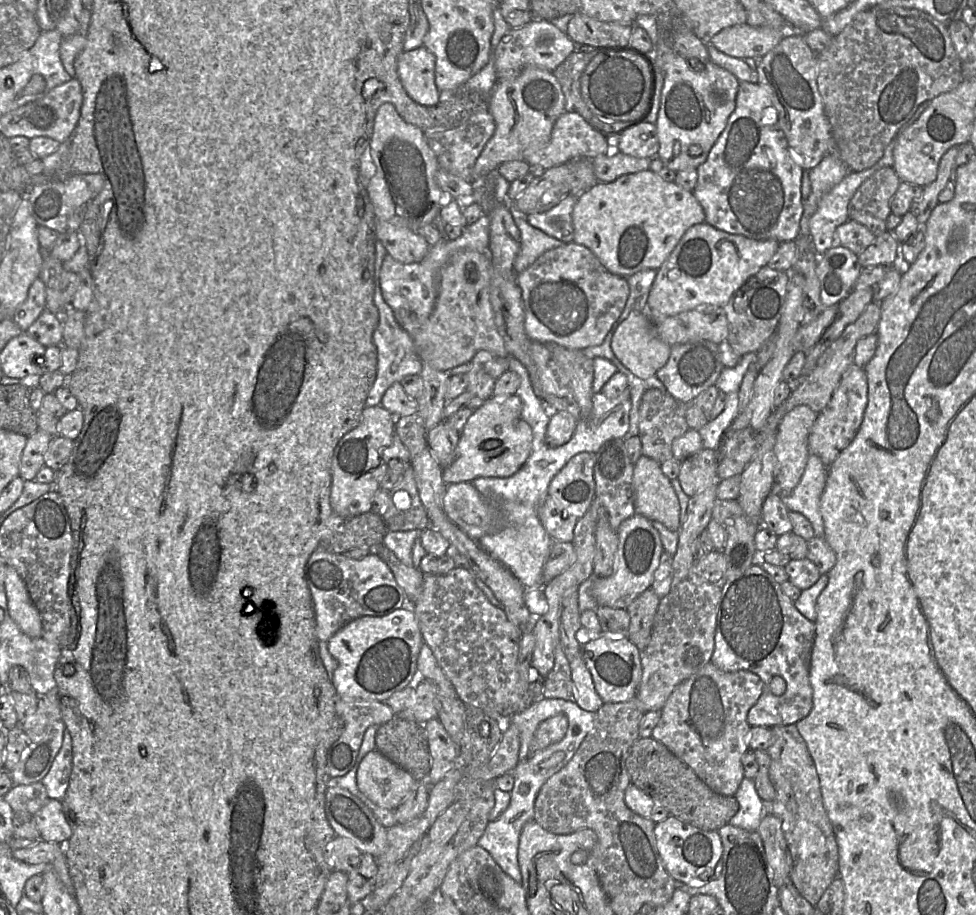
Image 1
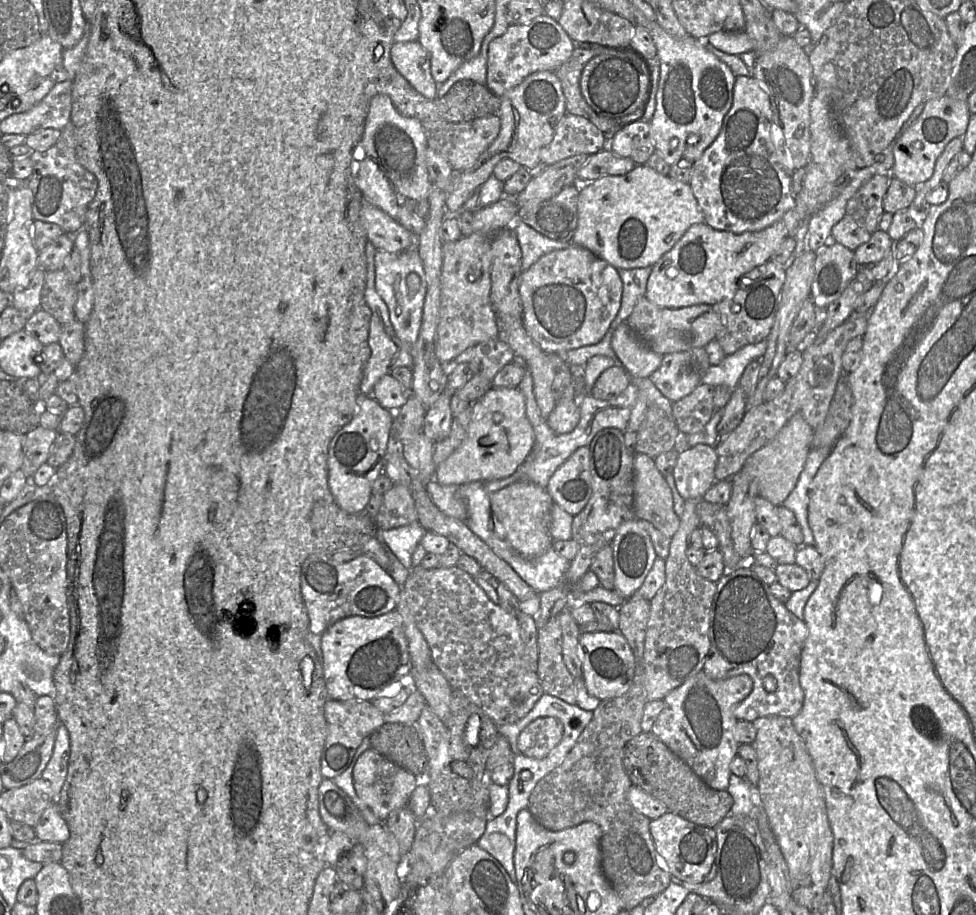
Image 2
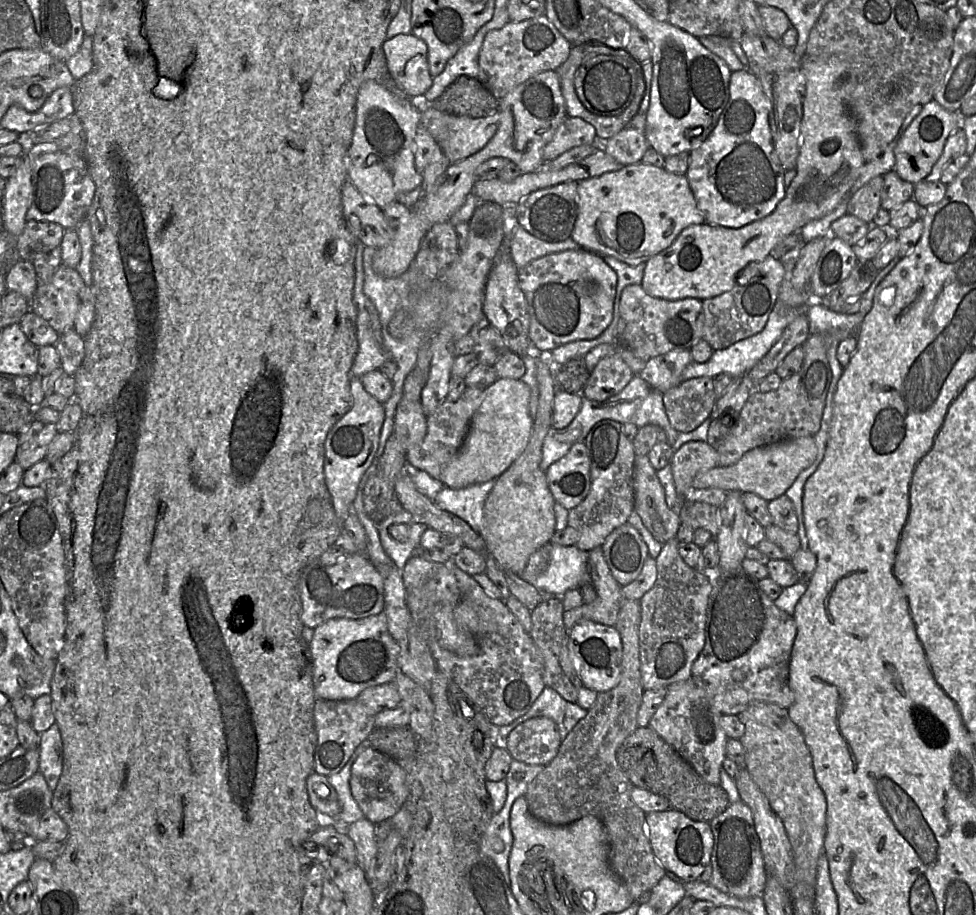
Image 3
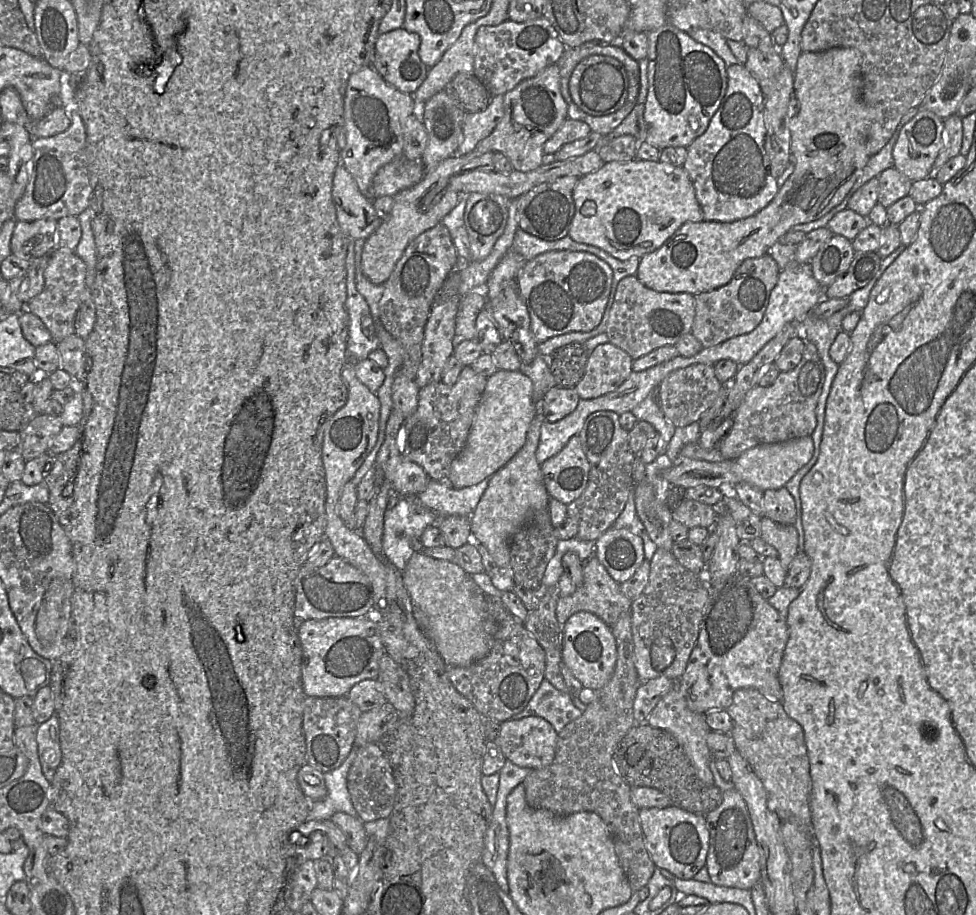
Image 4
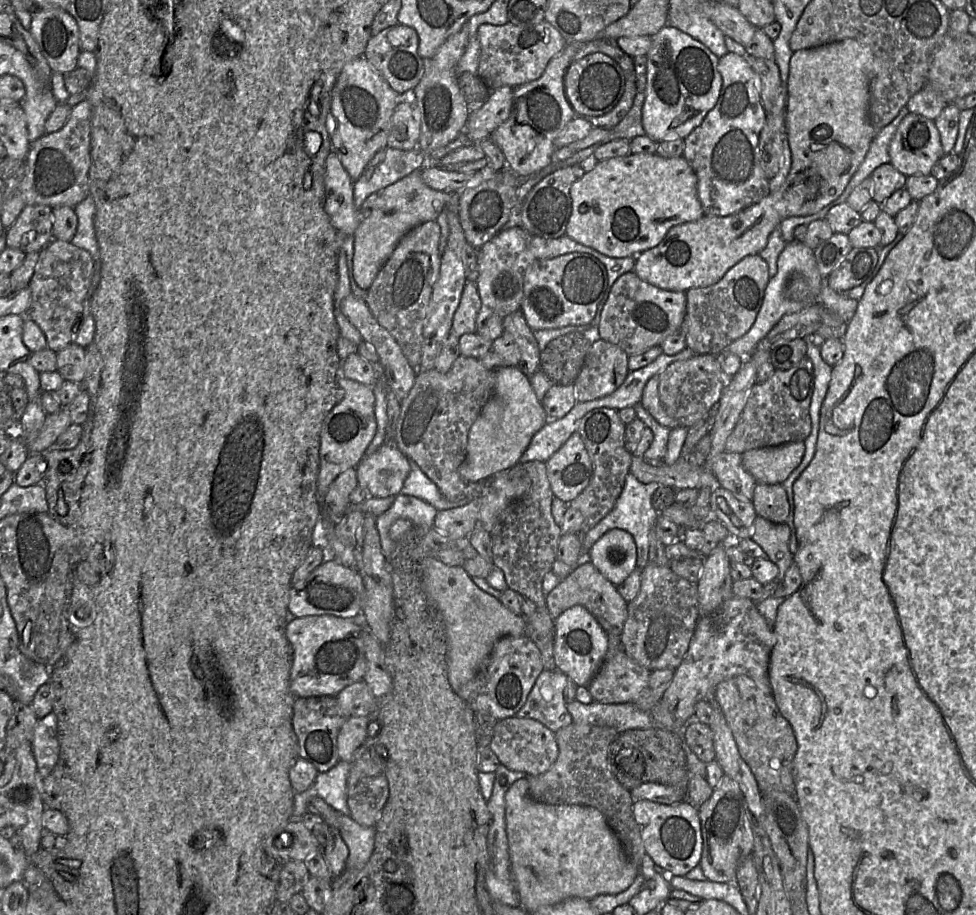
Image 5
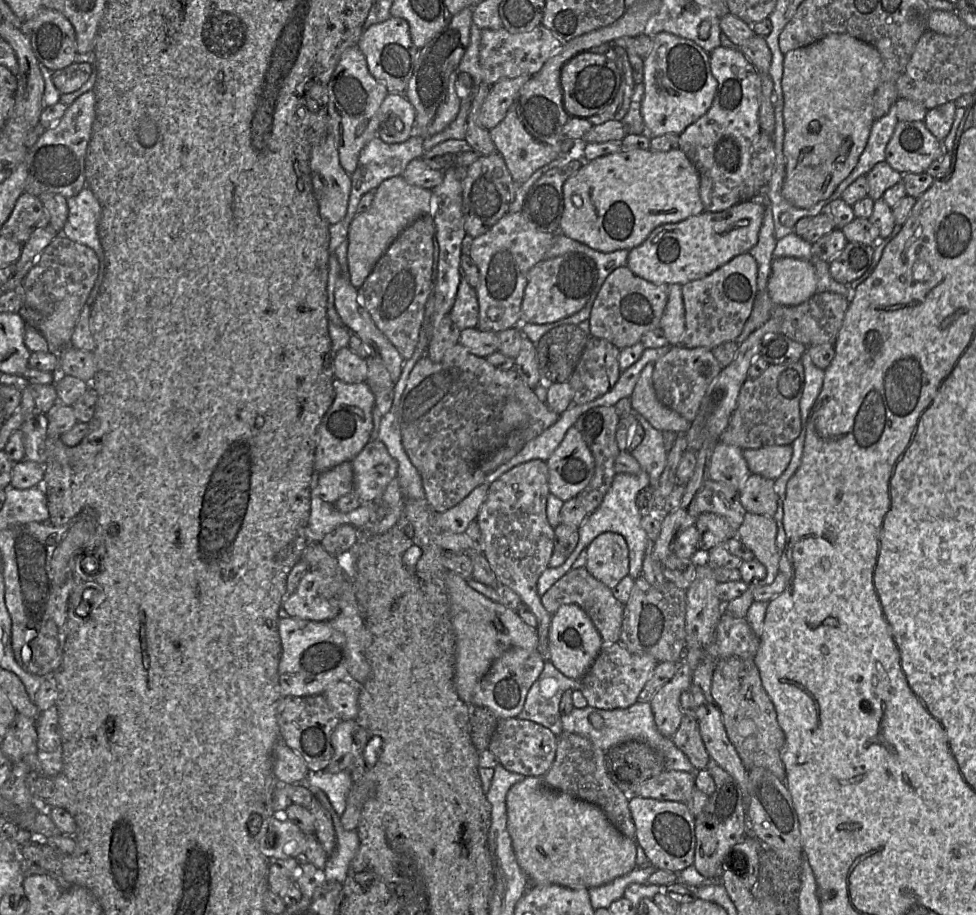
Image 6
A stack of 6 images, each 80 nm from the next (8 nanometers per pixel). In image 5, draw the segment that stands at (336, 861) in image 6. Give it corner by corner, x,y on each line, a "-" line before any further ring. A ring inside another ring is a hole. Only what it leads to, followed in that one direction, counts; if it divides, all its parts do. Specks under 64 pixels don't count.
337,816
337,831
348,847
346,870
363,869
374,848
375,829
356,823
350,816

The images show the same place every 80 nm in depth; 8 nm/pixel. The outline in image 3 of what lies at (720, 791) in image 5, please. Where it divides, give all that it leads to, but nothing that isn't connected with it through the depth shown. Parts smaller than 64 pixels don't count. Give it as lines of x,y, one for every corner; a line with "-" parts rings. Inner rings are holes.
742,800
730,803
727,809
709,824
714,845
711,854
712,876
708,883
737,898
762,896
769,875
751,809

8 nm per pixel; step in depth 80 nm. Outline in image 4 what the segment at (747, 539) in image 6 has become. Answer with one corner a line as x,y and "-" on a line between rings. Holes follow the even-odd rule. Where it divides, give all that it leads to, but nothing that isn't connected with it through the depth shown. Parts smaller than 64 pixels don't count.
762,517
760,538
777,550
782,566
788,569
798,553
798,533
795,527

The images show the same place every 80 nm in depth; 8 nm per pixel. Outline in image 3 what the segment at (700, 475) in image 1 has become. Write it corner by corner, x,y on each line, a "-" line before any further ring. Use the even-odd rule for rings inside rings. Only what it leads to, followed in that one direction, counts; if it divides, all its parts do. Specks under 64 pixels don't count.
690,441
675,451
671,461
678,494
690,497
695,476
718,465
718,452
705,441

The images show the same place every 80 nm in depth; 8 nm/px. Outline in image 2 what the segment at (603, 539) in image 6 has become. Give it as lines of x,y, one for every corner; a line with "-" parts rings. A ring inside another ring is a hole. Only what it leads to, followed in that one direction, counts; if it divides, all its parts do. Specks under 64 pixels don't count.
637,518
622,523
610,545
613,551
614,591
628,600
643,584
657,555
648,532
639,525

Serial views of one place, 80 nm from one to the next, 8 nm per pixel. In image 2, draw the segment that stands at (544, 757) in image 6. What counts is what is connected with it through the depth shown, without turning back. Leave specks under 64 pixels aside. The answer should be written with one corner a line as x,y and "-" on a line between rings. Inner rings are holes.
540,717
529,723
519,734
517,752
541,759
549,754
563,737
563,724
554,717

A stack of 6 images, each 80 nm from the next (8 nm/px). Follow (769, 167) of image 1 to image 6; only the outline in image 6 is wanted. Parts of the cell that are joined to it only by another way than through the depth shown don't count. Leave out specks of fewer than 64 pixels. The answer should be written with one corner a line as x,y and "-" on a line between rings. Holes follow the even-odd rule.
720,45
709,53
709,57
711,73
718,82
717,91
708,111
679,135
679,148
699,174
700,197
704,211
722,212
741,202
759,199
764,195
766,188
759,185
759,180
750,166
752,146
761,134
759,125
761,74
737,49

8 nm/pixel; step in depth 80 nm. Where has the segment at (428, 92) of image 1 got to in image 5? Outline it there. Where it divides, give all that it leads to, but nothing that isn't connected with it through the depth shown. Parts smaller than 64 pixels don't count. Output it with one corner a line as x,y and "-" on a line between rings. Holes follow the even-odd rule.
397,23
368,40
363,56
397,93
412,90
424,72
424,59
418,53
419,36
413,27

